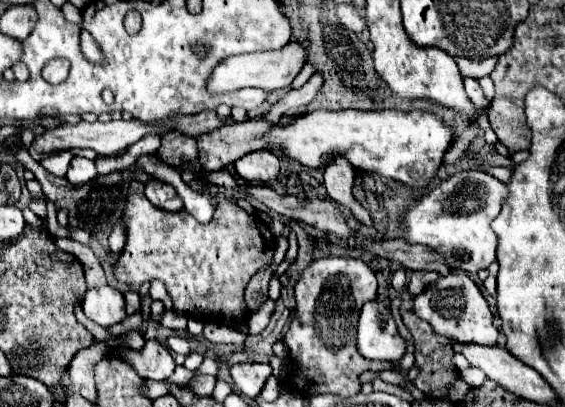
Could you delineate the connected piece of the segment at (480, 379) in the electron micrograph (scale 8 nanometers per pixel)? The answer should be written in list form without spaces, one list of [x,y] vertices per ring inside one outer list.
[[[468,367],[467,369],[464,369],[460,372],[460,375],[463,380],[472,387],[481,386],[487,378],[482,370],[474,367]]]

